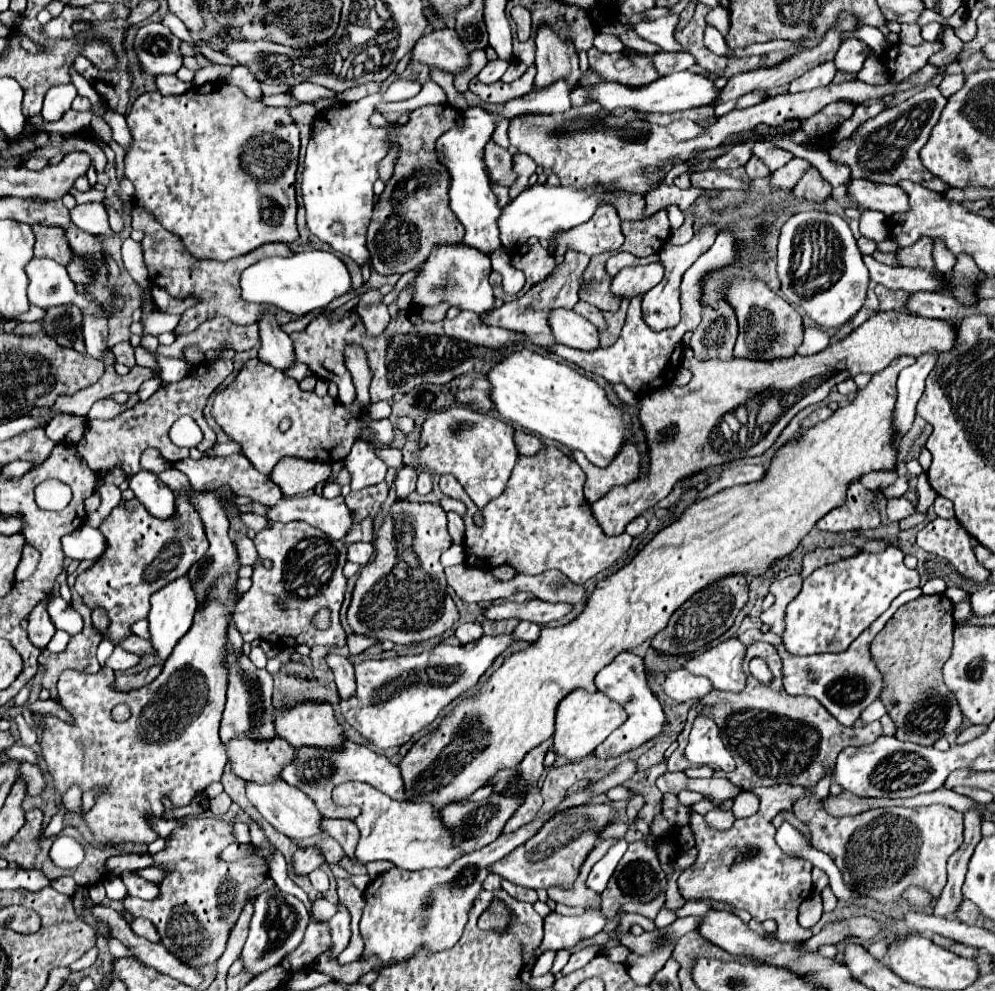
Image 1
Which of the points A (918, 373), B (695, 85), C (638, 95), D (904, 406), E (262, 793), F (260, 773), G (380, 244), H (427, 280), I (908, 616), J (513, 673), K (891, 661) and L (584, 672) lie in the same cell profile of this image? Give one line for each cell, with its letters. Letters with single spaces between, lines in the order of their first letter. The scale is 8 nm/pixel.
A D
B C
E
F
G
H
I K
J L

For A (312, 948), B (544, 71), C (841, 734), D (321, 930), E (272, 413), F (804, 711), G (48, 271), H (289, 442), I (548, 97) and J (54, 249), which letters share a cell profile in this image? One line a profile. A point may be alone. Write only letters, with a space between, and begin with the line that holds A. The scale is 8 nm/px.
A D
B
C F
E H
G
I
J

